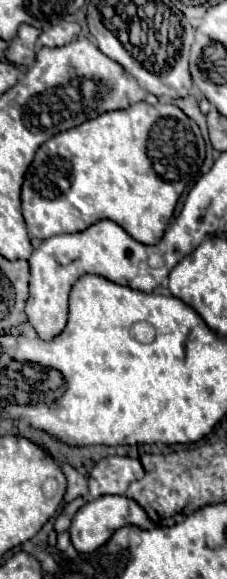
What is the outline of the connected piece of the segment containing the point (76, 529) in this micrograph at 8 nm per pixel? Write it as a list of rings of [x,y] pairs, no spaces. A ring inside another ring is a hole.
[[[105,495],[101,499],[93,499],[89,503],[85,503],[73,517],[73,523],[69,527],[69,535],[71,535],[71,543],[79,553],[93,553],[95,549],[99,549],[101,545],[105,545],[111,535],[125,527],[125,525],[137,525],[141,529],[153,529],[155,525],[149,521],[147,513],[133,501],[121,495]]]

